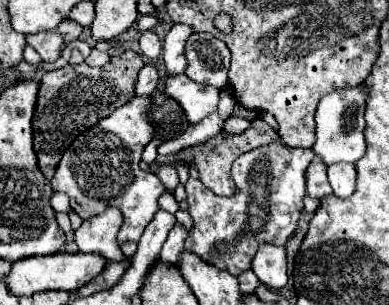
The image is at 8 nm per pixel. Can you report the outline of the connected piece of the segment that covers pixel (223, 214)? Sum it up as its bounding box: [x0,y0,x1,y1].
[184,142,314,276]

